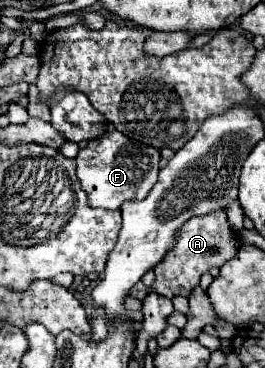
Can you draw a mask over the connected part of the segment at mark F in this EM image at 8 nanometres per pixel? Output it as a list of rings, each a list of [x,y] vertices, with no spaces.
[[[106,131],[104,135],[88,141],[76,155],[78,179],[88,195],[90,207],[120,209],[122,203],[132,199],[144,199],[158,179],[160,151],[148,145],[132,145],[132,141],[120,131]]]

